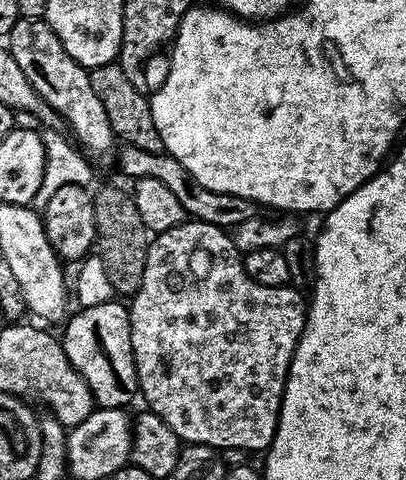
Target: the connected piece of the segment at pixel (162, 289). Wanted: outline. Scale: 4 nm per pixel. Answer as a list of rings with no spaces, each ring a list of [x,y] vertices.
[[[188,218],[186,223],[177,225],[173,229],[160,231],[150,240],[144,276],[141,278],[140,288],[130,296],[127,316],[131,326],[131,348],[139,378],[139,395],[147,402],[144,404],[154,415],[161,417],[161,421],[165,421],[165,425],[169,425],[169,429],[173,429],[173,433],[177,433],[184,444],[200,443],[216,449],[232,447],[248,453],[266,452],[271,446],[277,429],[279,410],[283,404],[283,391],[287,388],[287,374],[291,368],[293,353],[299,344],[303,326],[307,323],[304,292],[297,291],[290,285],[285,287],[257,285],[257,281],[253,281],[249,273],[245,273],[242,254],[235,246],[234,238],[224,228],[202,223],[200,219]]]

